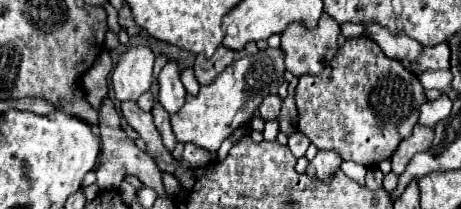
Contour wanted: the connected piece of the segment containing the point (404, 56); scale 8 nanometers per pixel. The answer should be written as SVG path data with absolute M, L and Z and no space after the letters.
M366 25L366 35L372 37L380 45L380 49L398 61L416 61L422 55L422 45L416 39L410 39L408 35L392 35L388 29L380 25Z

